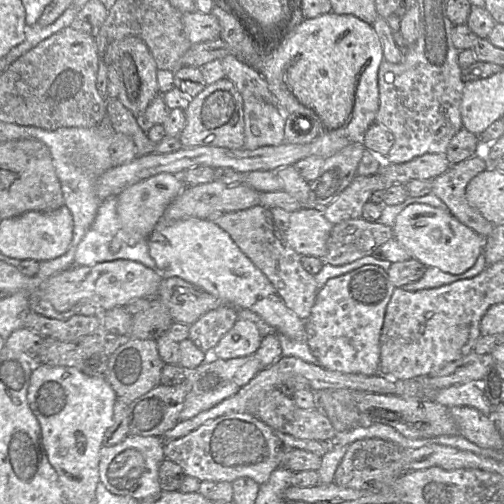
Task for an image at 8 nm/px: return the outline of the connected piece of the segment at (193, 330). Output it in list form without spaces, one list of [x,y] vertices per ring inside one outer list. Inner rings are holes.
[[[221,305],[201,316],[189,326],[189,337],[201,350],[211,354],[220,339],[234,326],[238,310],[230,305]]]

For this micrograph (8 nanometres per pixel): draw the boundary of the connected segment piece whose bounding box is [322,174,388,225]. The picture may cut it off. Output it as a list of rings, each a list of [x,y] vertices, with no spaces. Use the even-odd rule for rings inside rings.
[[[379,174],[371,176],[356,175],[350,185],[323,210],[323,214],[332,224],[362,216],[364,204],[370,200],[376,190],[385,188]]]

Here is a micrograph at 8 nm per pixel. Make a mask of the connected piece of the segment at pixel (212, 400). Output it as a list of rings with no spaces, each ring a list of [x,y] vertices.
[[[256,354],[227,360],[209,358],[198,368],[188,373],[189,392],[185,398],[179,420],[191,419],[230,398],[247,385],[262,369],[263,366]]]

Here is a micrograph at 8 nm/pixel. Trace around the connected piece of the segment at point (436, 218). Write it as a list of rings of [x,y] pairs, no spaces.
[[[421,203],[408,205],[396,216],[393,234],[411,258],[417,259],[426,267],[436,267],[454,275],[469,270],[486,245],[485,237],[462,224],[448,210]]]

